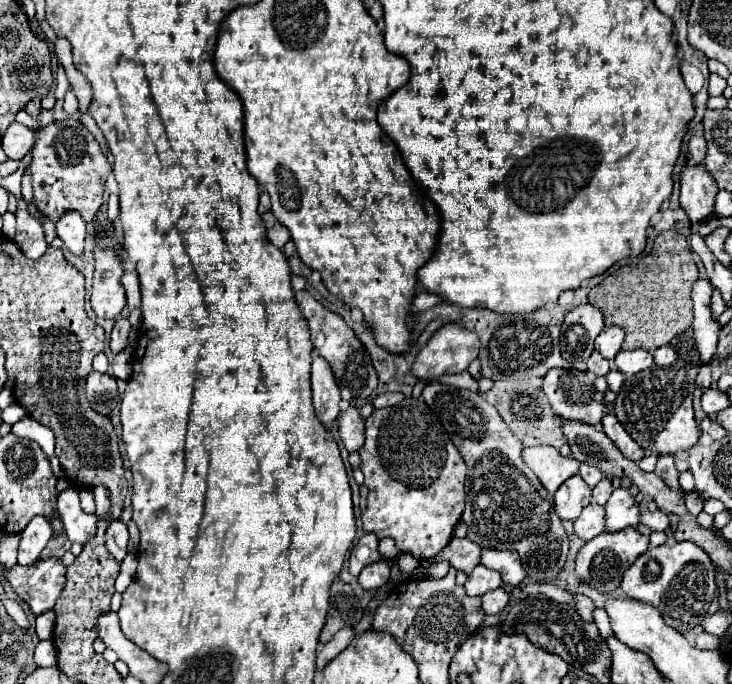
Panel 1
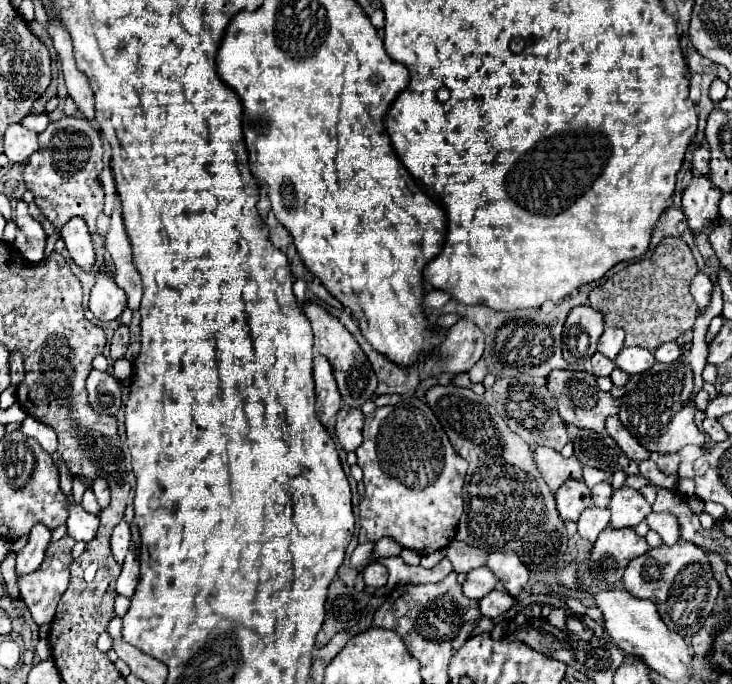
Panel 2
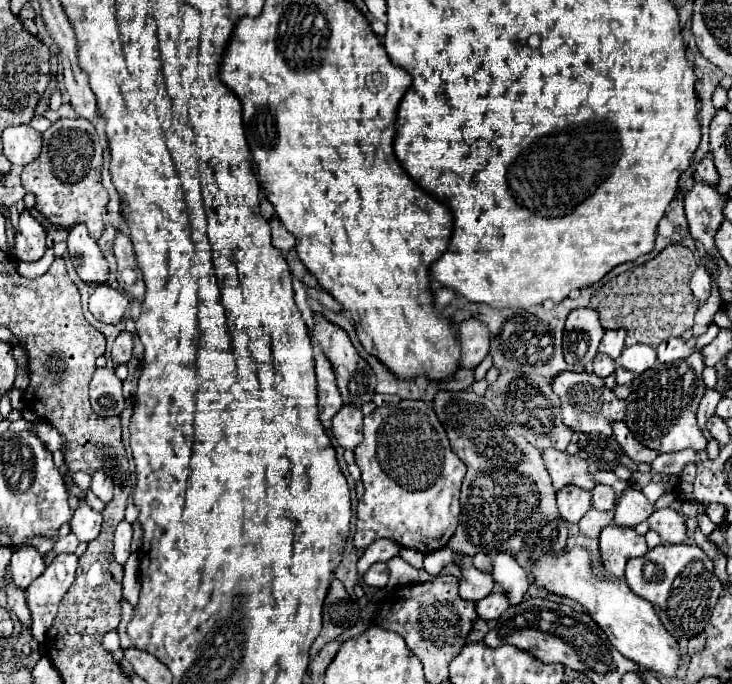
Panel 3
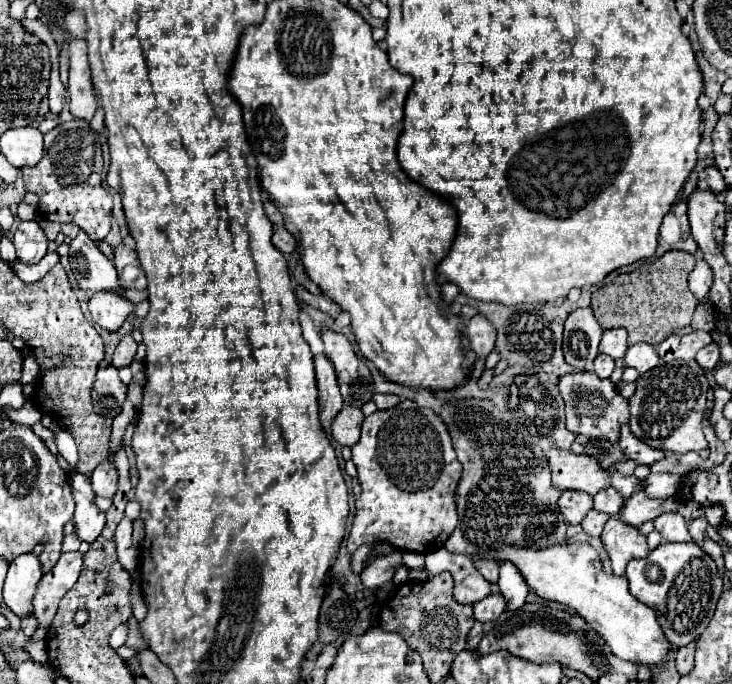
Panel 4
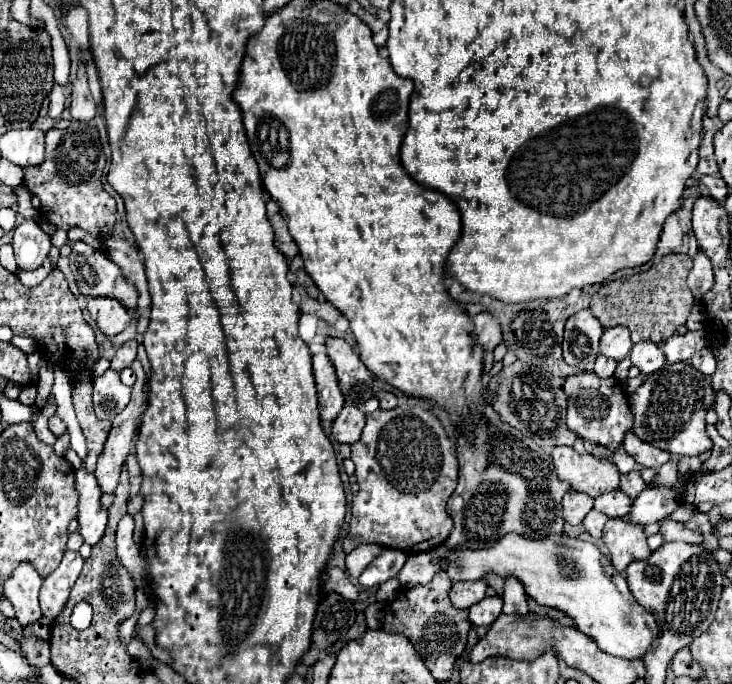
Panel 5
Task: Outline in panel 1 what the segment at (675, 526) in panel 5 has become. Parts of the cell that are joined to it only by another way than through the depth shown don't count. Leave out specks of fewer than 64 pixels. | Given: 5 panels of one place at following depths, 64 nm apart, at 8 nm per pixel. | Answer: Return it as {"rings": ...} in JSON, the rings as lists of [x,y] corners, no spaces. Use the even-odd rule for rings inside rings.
{"rings":[[[644,506],[644,508],[642,508],[640,522],[646,524],[650,530],[664,532],[668,538],[672,538],[672,526],[670,526],[670,518],[668,518],[668,514],[664,514],[664,512],[660,512],[660,510],[650,512],[650,510]]]}

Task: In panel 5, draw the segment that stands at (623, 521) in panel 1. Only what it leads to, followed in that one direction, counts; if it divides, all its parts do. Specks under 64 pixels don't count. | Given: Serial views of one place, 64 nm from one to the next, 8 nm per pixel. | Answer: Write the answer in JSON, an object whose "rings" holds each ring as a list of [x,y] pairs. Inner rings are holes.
{"rings":[[[650,486],[640,492],[640,496],[634,500],[632,512],[628,514],[628,520],[634,524],[652,524],[660,522],[666,516],[670,516],[680,506],[680,494],[662,488],[662,486]]]}

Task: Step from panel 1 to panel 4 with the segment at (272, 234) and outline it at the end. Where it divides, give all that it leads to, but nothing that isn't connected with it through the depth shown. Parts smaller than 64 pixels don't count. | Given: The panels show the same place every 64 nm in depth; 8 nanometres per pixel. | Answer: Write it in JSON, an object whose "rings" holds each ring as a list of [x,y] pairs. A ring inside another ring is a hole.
{"rings":[[[274,226],[274,236],[272,236],[272,244],[284,252],[284,254],[292,254],[296,248],[296,240],[292,238],[292,234],[284,228],[284,226]]]}

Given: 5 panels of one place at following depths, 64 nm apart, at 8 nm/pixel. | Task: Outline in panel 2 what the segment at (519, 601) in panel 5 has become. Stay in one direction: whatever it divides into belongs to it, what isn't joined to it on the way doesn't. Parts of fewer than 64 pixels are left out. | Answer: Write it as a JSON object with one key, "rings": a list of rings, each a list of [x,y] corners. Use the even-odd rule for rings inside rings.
{"rings":[[[494,552],[488,556],[486,566],[496,574],[512,598],[518,598],[524,592],[528,582],[528,568],[520,562],[516,552]]]}

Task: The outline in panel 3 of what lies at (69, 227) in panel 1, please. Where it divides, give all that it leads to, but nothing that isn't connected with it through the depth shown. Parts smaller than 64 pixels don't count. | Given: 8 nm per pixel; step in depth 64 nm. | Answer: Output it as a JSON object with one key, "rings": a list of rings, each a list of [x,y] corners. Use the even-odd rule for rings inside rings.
{"rings":[[[84,224],[72,226],[68,234],[68,252],[80,280],[86,284],[108,284],[110,268],[100,252],[96,240],[92,240]]]}

